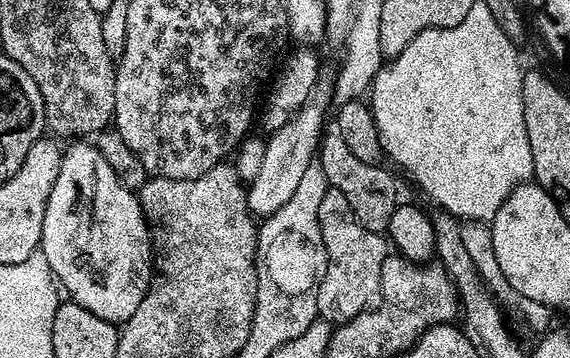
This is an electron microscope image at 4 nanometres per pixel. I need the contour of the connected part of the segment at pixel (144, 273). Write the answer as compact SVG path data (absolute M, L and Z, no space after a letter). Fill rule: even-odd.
M77 139L70 149L66 148L61 154L61 174L59 179L55 179L55 187L51 191L51 195L47 199L47 211L43 215L45 222L45 235L43 238L43 252L47 263L53 269L53 276L60 288L65 289L68 300L75 301L79 307L87 307L87 311L91 311L91 315L99 315L103 319L107 319L115 326L125 324L125 318L133 314L133 309L139 307L141 302L141 294L149 290L149 282L151 280L151 238L149 236L149 225L143 219L140 200L135 196L134 190L123 187L123 183L119 183L115 179L115 171L111 171L107 159L103 159L103 155L99 155L99 151L92 144L89 145L88 140Z

